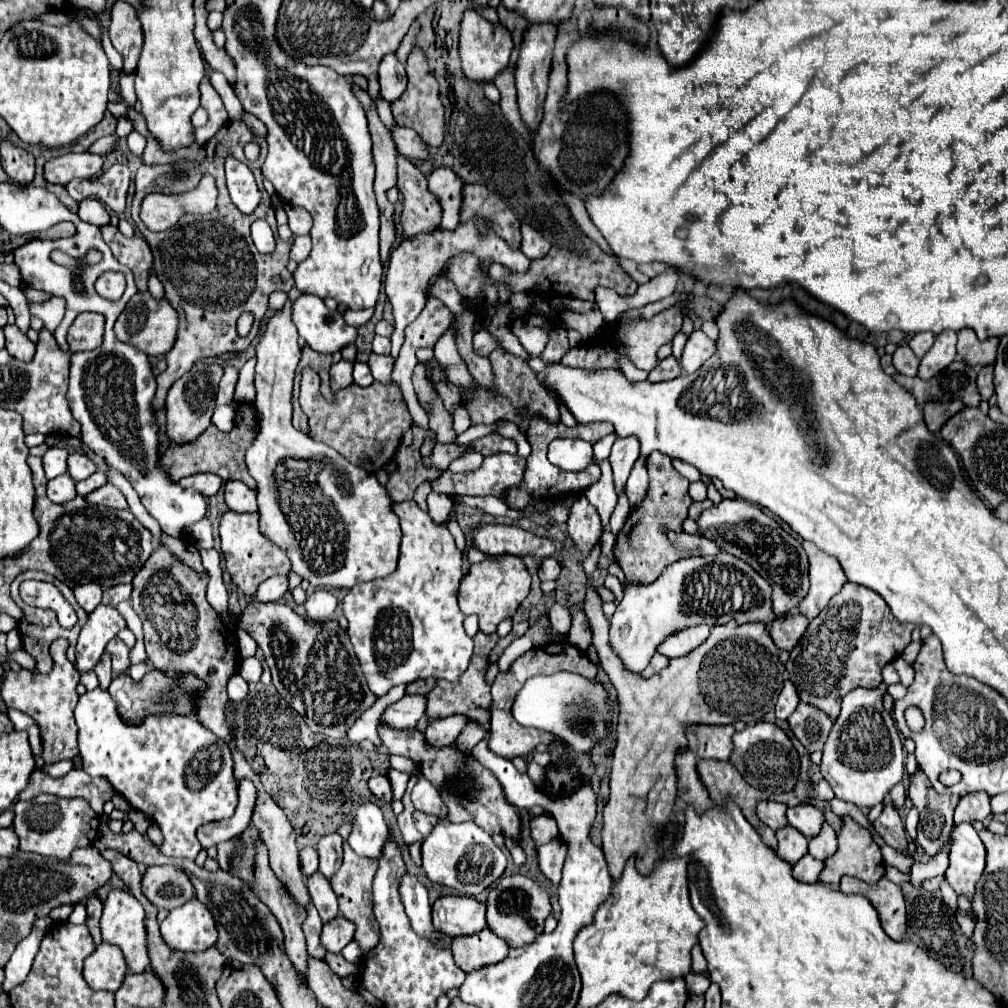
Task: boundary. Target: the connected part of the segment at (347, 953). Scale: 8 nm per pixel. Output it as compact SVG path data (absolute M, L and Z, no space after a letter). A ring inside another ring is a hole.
M353 939L343 951L341 951L341 955L349 961L349 963L353 963L353 965L359 965L361 963L361 949L359 949L359 943Z

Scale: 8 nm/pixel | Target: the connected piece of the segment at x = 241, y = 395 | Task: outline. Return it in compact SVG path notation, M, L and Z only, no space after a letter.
M256 357L249 359L239 371L234 400L238 402L253 402L256 395L254 387Z

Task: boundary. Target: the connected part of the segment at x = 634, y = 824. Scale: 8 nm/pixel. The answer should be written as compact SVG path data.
M587 585L585 591L585 615L593 631L593 645L597 649L601 667L609 675L619 703L617 715L617 747L613 751L613 769L611 769L611 795L603 809L603 853L611 873L613 883L621 879L621 869L629 857L635 857L635 867L641 875L649 875L655 869L655 859L659 857L657 847L657 829L667 825L673 817L677 805L677 753L689 745L687 727L689 725L731 725L743 721L753 725L761 721L769 711L775 709L777 697L783 689L783 663L779 661L779 649L769 637L765 625L747 623L747 625L723 625L713 627L707 641L693 649L687 657L671 659L671 663L657 675L643 679L639 673L629 671L621 657L613 651L609 643L609 619L601 609L603 601L593 585Z

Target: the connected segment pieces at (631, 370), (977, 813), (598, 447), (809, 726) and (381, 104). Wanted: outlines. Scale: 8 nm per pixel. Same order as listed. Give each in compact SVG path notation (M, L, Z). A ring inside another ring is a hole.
M619 357L617 363L619 363L623 375L625 375L629 381L643 381L643 379L647 379L647 371L637 369L637 367L629 361L629 357Z
M969 793L963 795L957 809L955 809L955 819L953 819L953 827L957 827L959 823L973 823L979 819L985 819L987 815L991 815L991 797L987 797L987 793Z
M612 433L593 445L593 455L597 462L608 458L612 445L616 439L617 435L615 433Z
M799 703L797 711L787 719L787 723L789 723L789 729L793 731L793 735L811 753L811 751L823 749L825 737L829 735L833 721L821 709L807 705L807 703Z
M375 99L375 105L377 105L377 113L381 117L381 121L387 125L387 127L393 127L395 125L395 119L391 115L391 105L385 101L385 99Z

